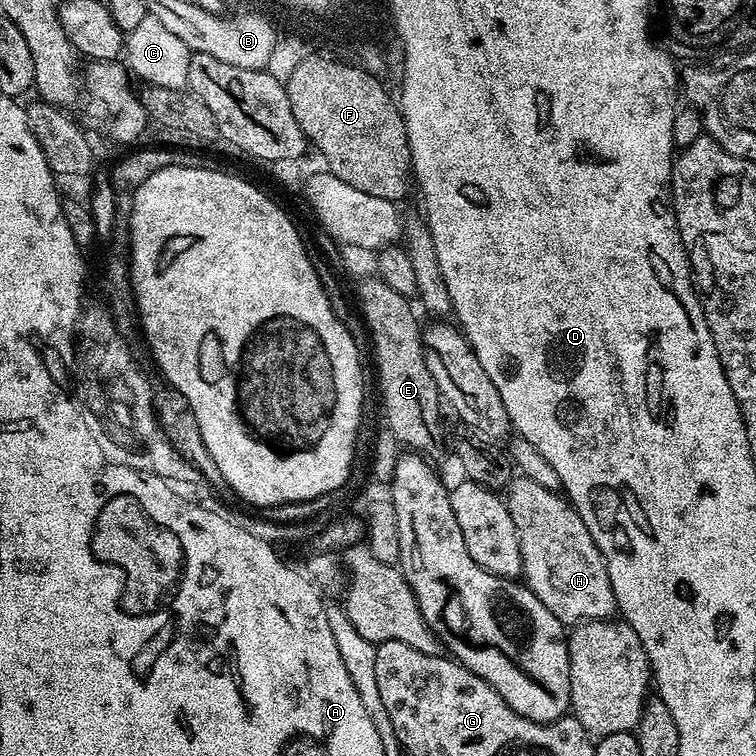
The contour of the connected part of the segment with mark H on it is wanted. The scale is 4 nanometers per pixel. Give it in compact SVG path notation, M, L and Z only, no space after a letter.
M517 475L506 488L506 503L522 550L523 583L566 626L585 620L606 620L617 611L606 562L586 530L586 522L559 491L546 489L524 475Z

